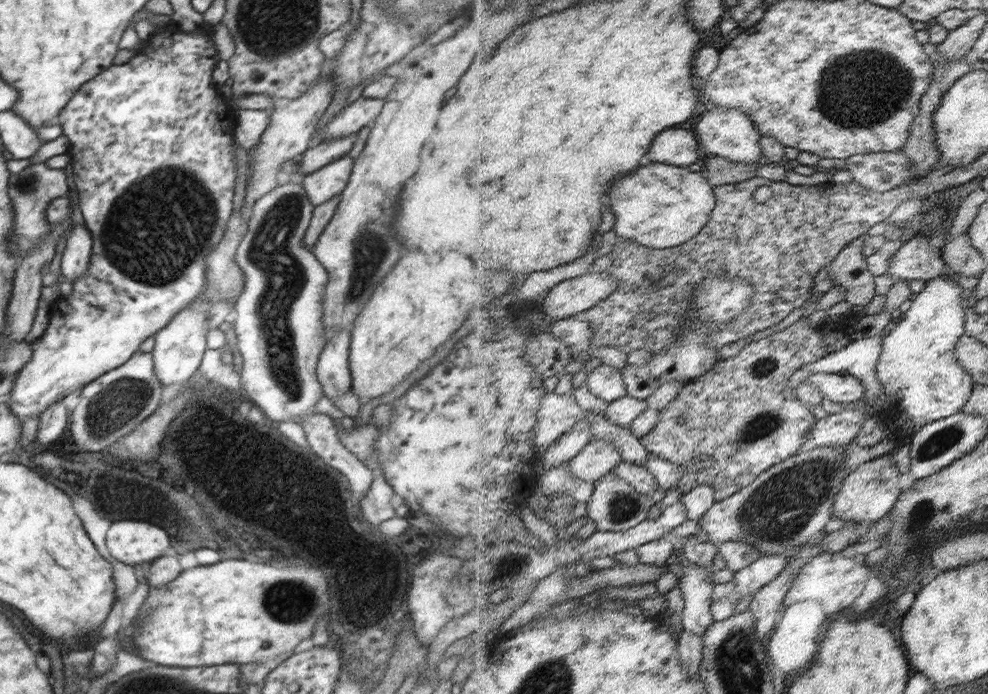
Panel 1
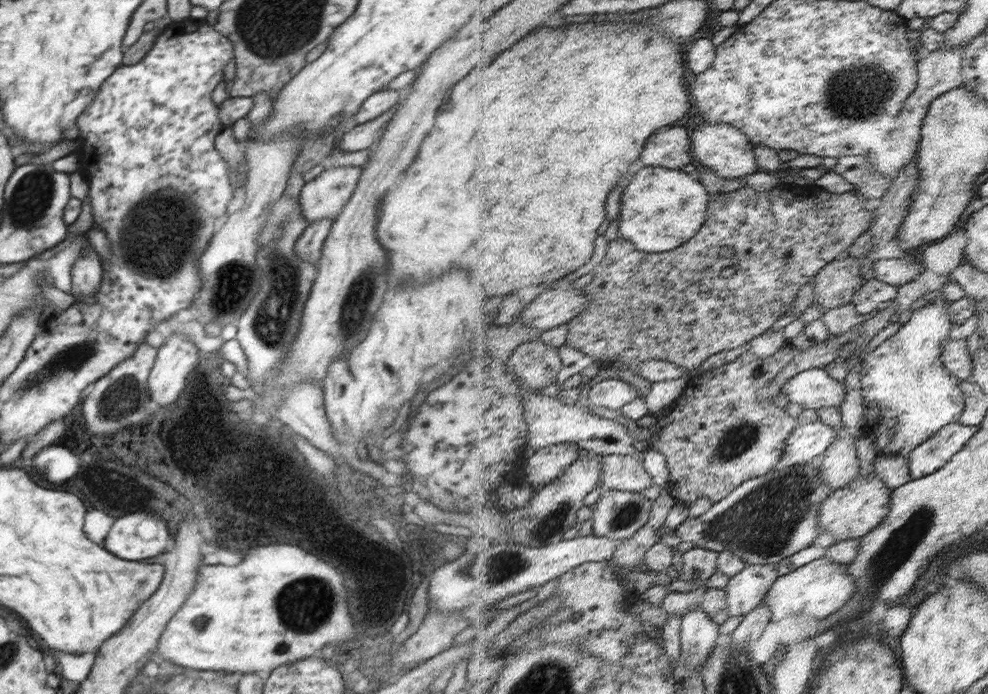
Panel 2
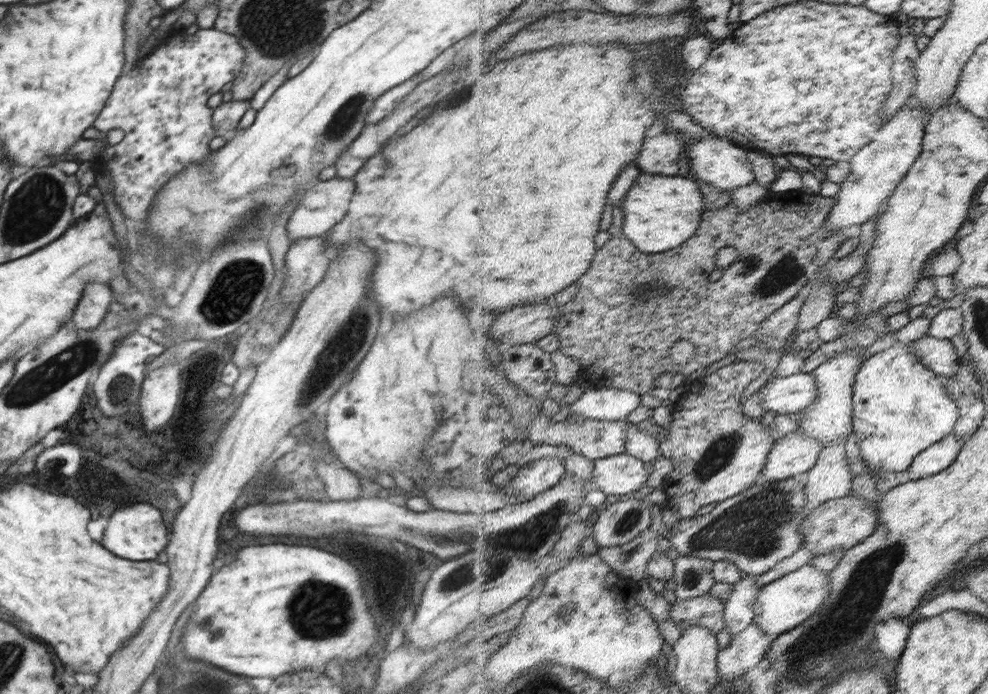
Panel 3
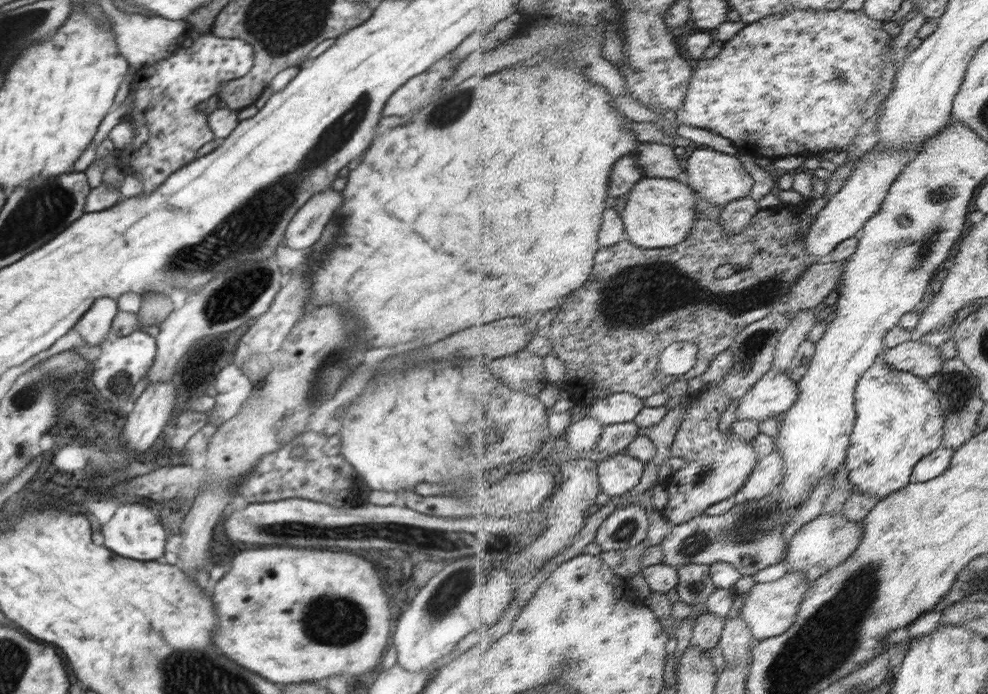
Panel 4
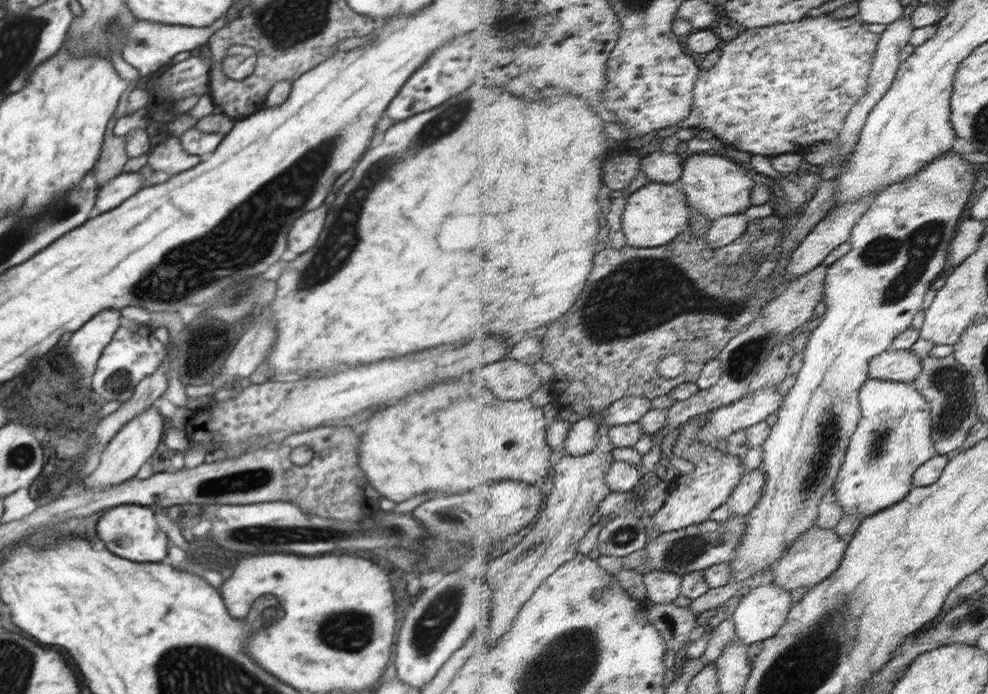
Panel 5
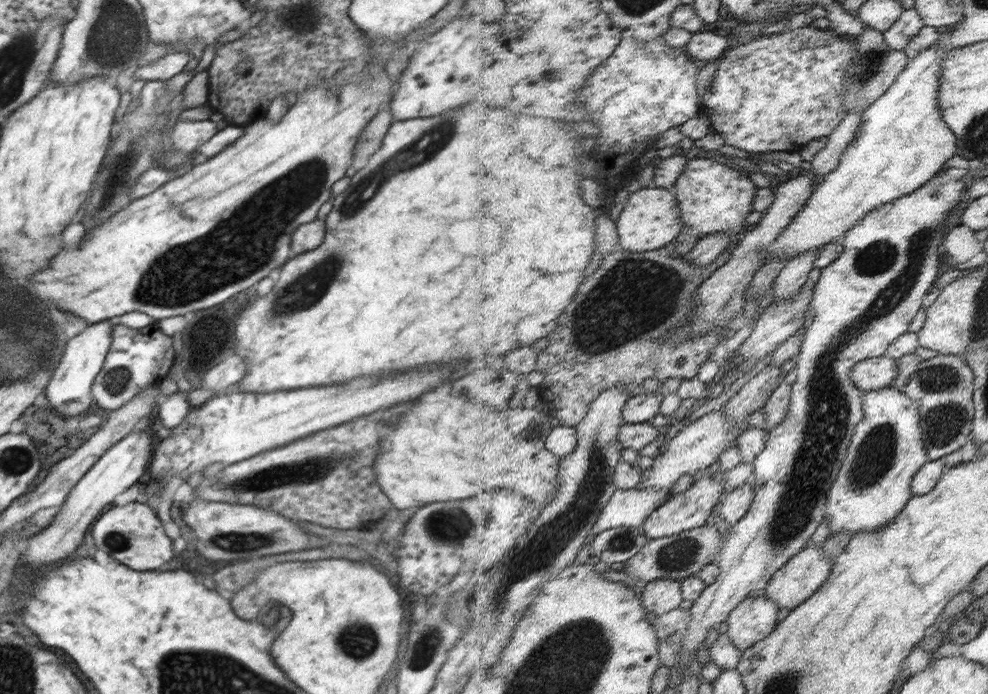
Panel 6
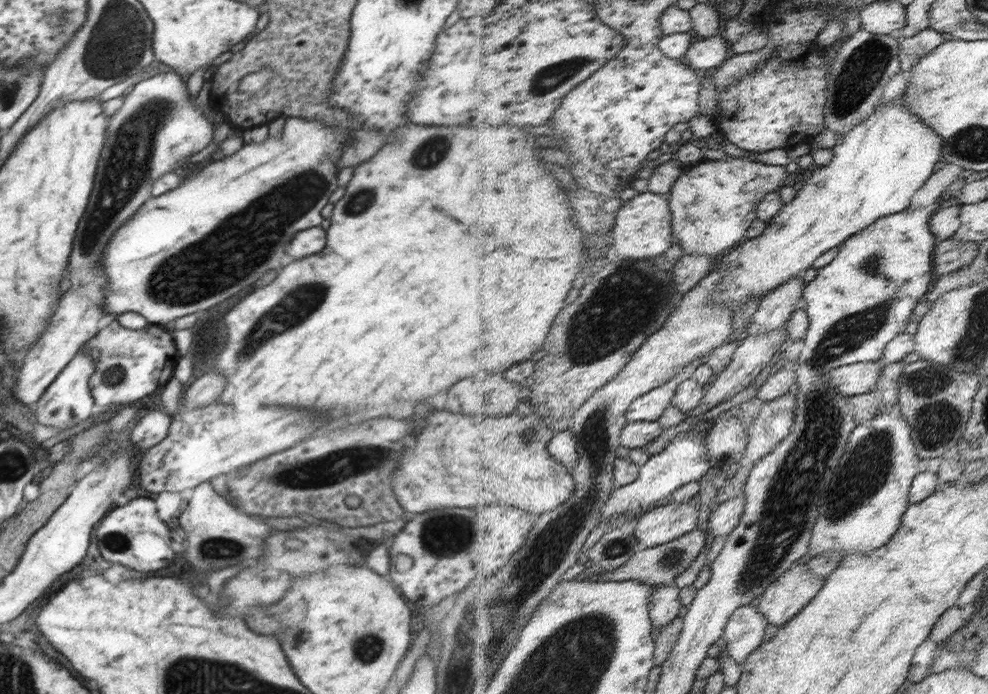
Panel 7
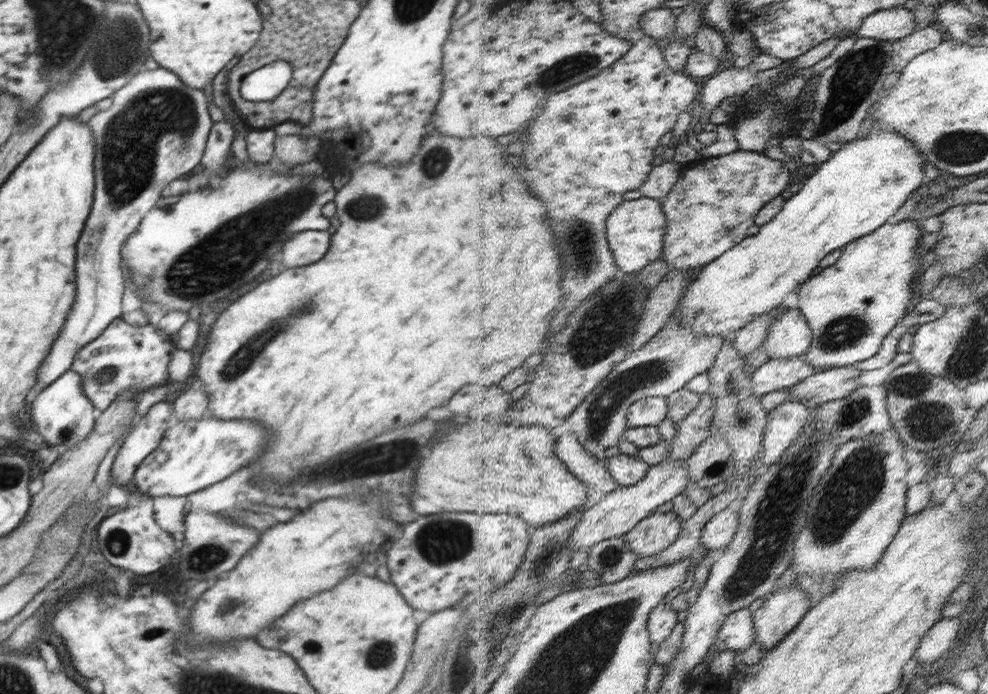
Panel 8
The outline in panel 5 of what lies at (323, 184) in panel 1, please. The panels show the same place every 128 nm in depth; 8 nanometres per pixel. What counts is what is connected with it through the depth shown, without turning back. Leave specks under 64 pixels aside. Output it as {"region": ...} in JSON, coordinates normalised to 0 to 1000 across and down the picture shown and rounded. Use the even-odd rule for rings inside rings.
{"region":[[[329,293],[322,300],[308,307],[296,321],[291,336],[290,357],[301,367],[314,360],[321,352],[329,324],[333,295]]]}

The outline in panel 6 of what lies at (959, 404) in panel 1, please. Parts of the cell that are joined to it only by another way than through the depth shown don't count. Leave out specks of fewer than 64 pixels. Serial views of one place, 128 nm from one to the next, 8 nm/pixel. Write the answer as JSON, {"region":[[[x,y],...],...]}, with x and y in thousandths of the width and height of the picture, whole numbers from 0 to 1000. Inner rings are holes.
{"region":[[[901,555],[876,565],[874,582],[876,604],[868,612],[855,669],[851,676],[851,686],[842,702],[839,715],[837,738],[842,759],[840,772],[850,765],[862,765],[862,772],[866,772],[870,765],[887,765],[897,756],[903,756],[925,718],[925,689],[929,684],[929,677],[939,664],[933,621],[931,621],[932,597],[929,576],[922,573],[917,563],[908,562]]]}

